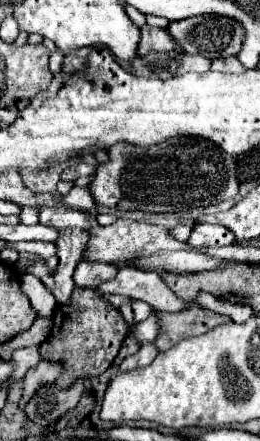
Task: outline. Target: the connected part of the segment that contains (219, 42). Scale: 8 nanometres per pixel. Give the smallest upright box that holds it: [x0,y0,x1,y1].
[168,16,242,60]

